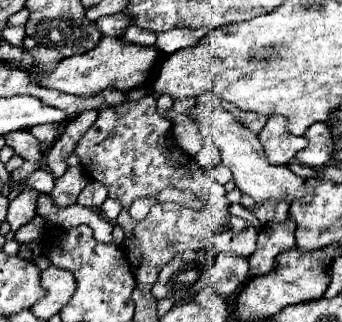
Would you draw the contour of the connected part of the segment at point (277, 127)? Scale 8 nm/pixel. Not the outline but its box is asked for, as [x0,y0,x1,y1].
[258,116,306,164]

